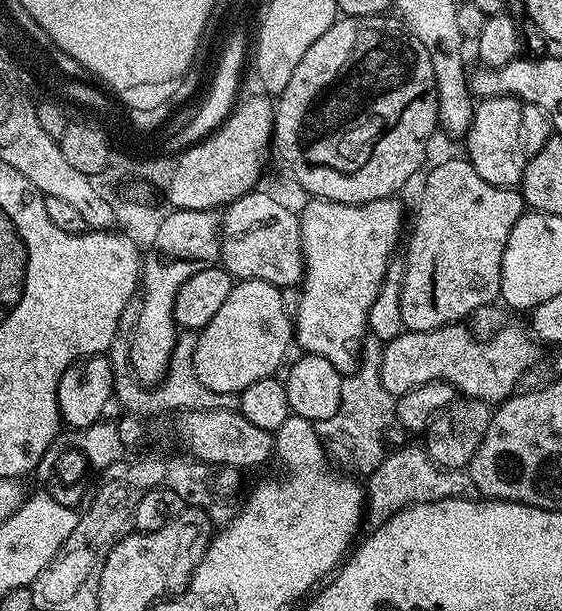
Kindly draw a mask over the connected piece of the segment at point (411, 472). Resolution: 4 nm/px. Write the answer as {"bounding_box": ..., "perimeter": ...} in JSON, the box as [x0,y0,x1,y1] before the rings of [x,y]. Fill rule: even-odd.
{"bounding_box":[367,446,476,524],"perimeter":[[[409,446],[406,450],[393,450],[385,455],[385,459],[367,478],[367,518],[373,524],[380,524],[395,516],[400,510],[414,506],[416,502],[434,502],[444,498],[476,498],[475,480],[464,469],[449,469],[433,461],[424,449]]]}

